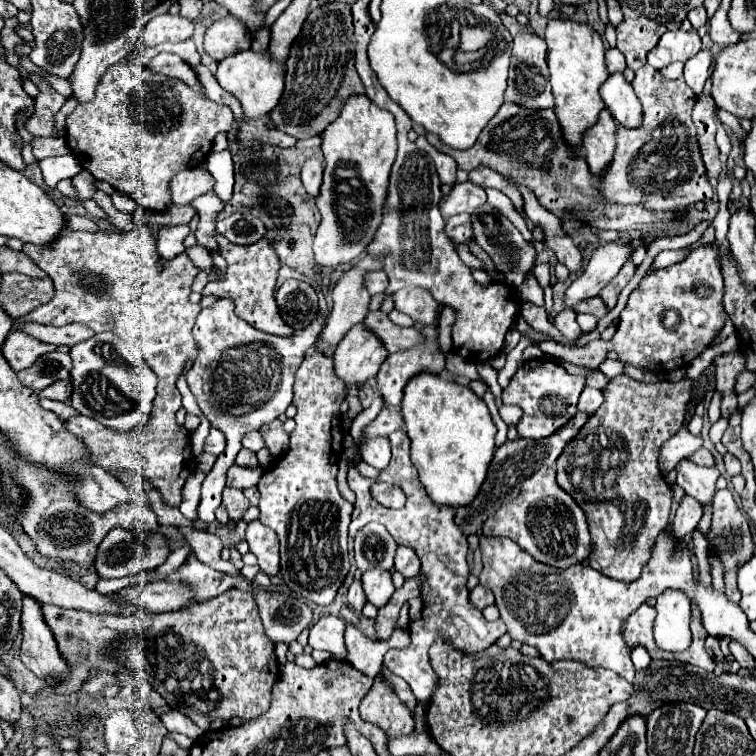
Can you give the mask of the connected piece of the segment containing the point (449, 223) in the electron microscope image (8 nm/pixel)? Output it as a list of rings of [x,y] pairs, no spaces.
[[[456,214],[456,216],[448,218],[448,220],[446,220],[446,226],[444,226],[444,232],[446,232],[446,236],[448,236],[454,244],[468,242],[468,240],[472,238],[470,214]]]

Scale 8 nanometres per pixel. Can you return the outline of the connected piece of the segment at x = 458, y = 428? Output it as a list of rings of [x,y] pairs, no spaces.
[[[416,374],[404,388],[402,418],[404,430],[412,440],[412,464],[430,498],[440,506],[450,504],[454,508],[472,502],[486,478],[496,448],[496,426],[486,402],[456,382],[436,378],[436,374]]]

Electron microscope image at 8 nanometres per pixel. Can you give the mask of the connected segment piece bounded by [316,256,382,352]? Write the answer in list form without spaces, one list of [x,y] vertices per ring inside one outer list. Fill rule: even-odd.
[[[366,256],[350,272],[346,272],[340,278],[340,282],[334,286],[334,290],[332,290],[332,300],[334,300],[332,312],[328,316],[324,330],[322,330],[320,342],[316,342],[316,348],[320,352],[336,346],[354,324],[364,320],[364,316],[368,314],[370,294],[362,286],[362,276],[368,270],[378,270],[378,268],[382,268],[380,260]]]

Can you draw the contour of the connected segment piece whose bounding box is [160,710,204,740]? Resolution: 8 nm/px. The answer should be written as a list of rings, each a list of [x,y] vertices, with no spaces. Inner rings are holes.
[[[172,710],[172,712],[164,714],[164,716],[160,716],[160,720],[162,720],[164,726],[168,728],[168,732],[186,734],[186,736],[190,736],[192,740],[196,740],[196,738],[200,738],[200,736],[204,734],[190,718],[186,718],[184,714],[180,714],[180,712],[176,712],[176,710]]]

